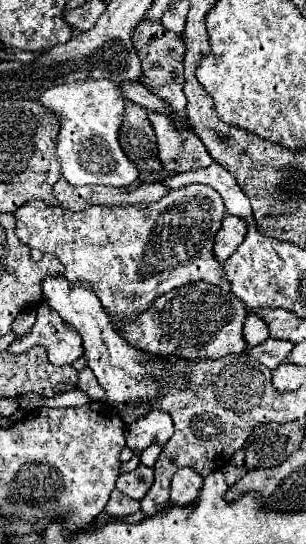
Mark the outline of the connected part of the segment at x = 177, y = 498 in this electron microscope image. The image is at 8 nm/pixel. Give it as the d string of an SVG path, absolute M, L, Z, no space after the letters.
M179 468L171 480L171 502L185 506L197 498L203 478L191 468Z

